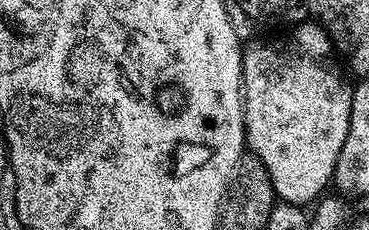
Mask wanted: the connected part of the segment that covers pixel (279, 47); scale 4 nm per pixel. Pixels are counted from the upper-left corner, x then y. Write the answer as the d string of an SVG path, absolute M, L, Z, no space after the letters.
M304 22L293 27L294 34L286 39L278 38L275 42L258 42L254 40L242 51L242 96L246 111L246 146L249 153L254 154L268 168L270 183L275 195L283 202L291 202L294 206L305 207L306 202L313 203L321 199L327 193L328 187L334 181L334 169L336 160L340 156L340 148L344 148L344 136L348 136L348 116L352 112L352 82L349 82L340 71L337 70L333 55L336 54L334 43L328 40L325 27Z

